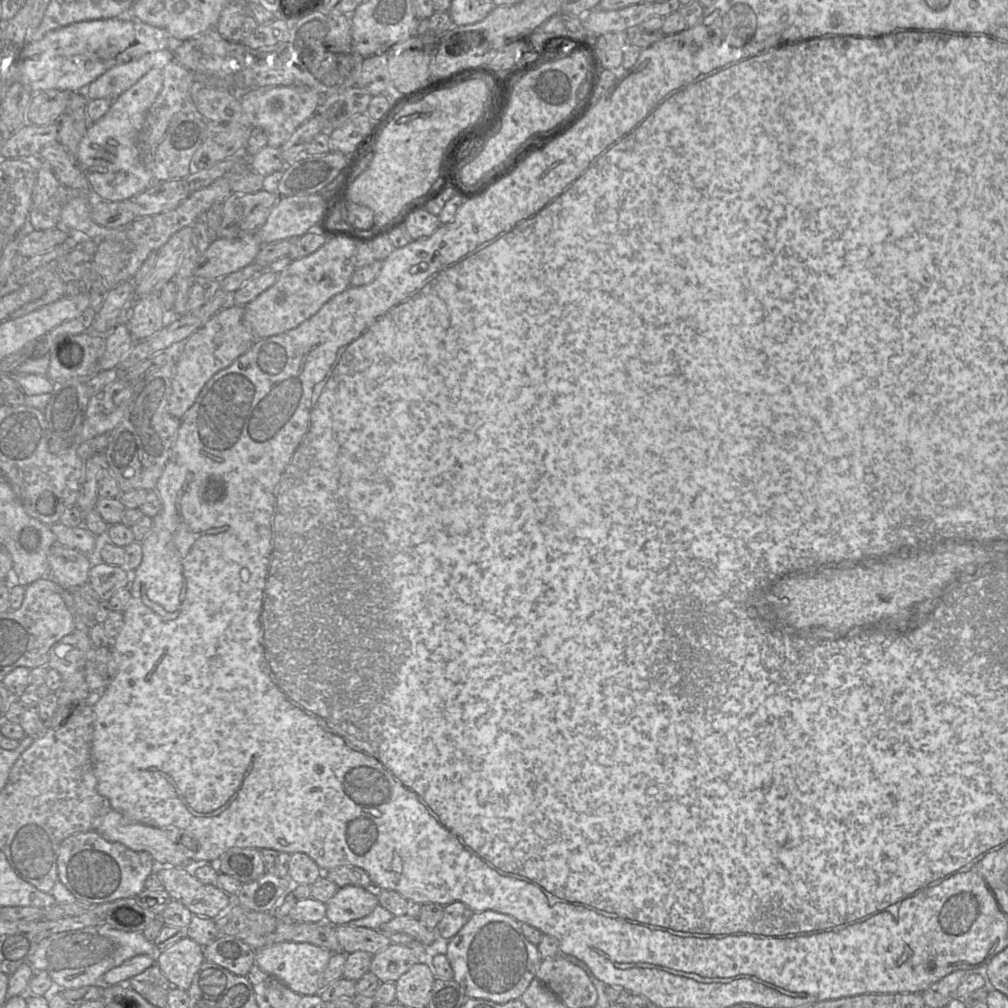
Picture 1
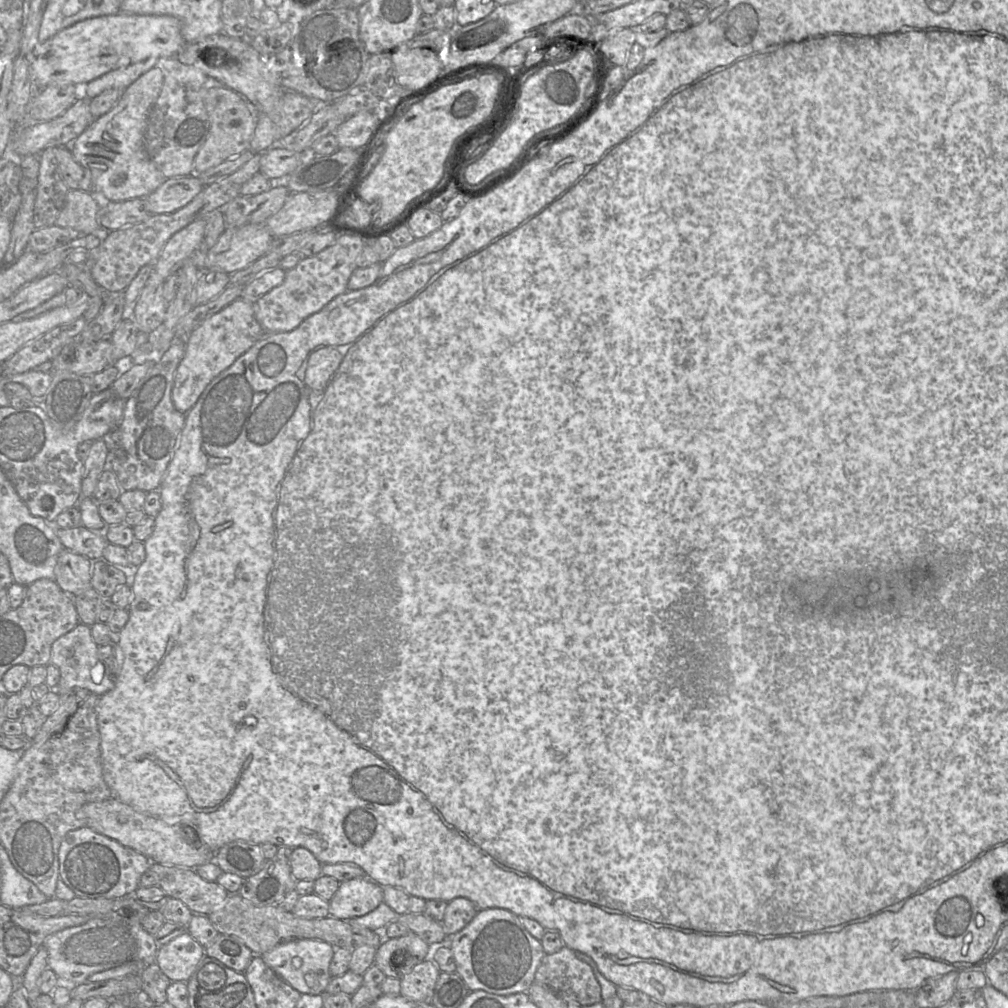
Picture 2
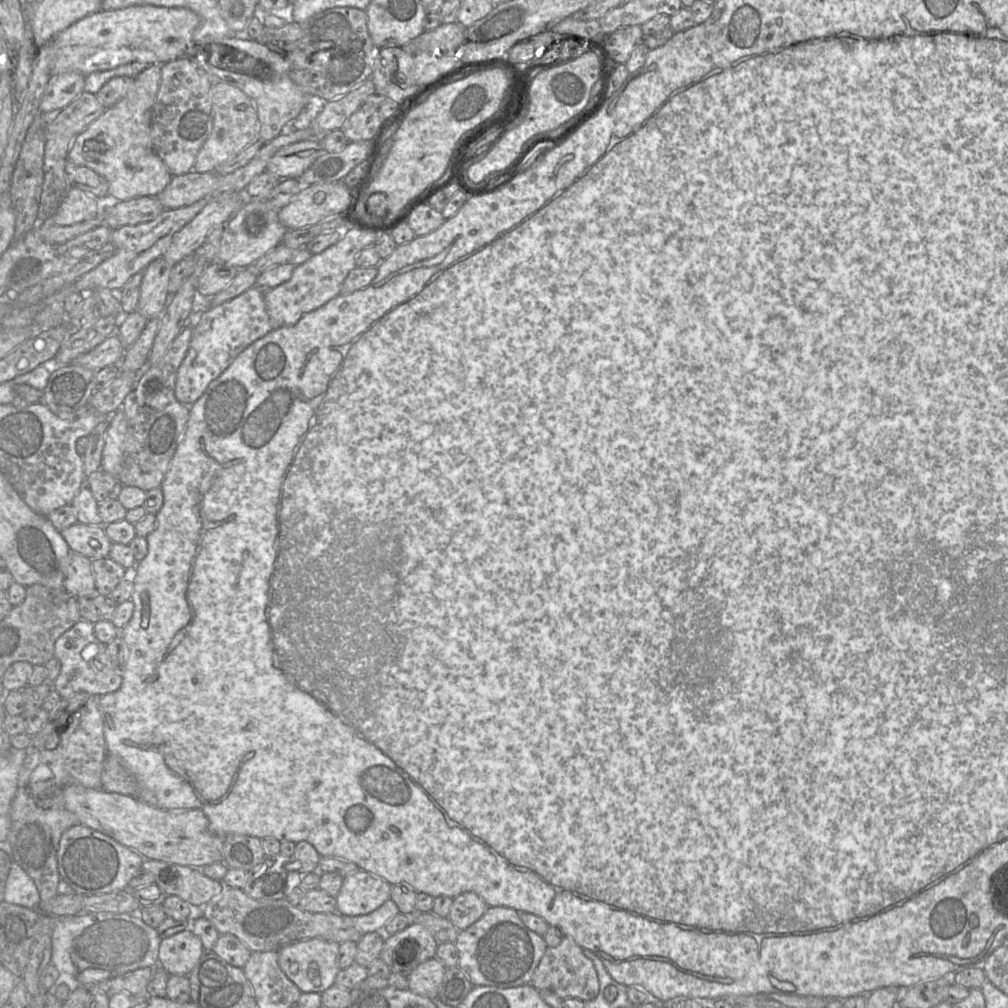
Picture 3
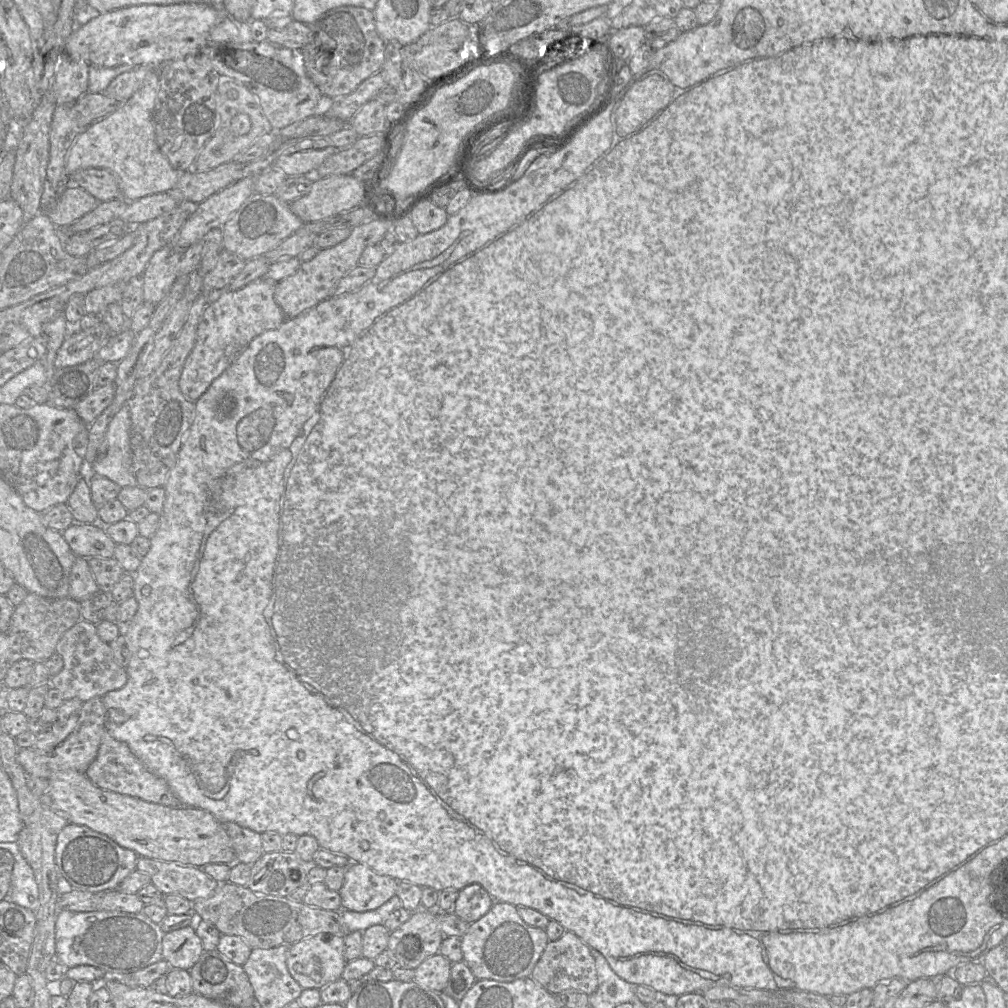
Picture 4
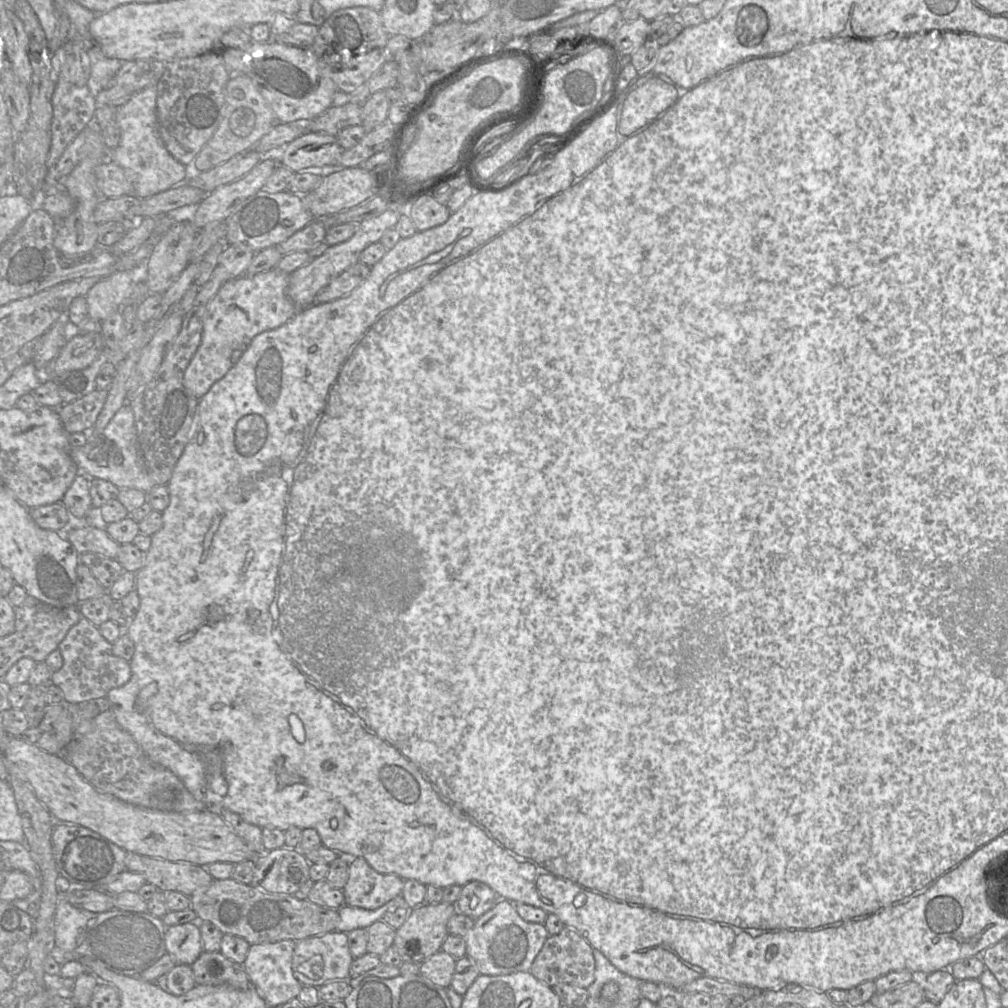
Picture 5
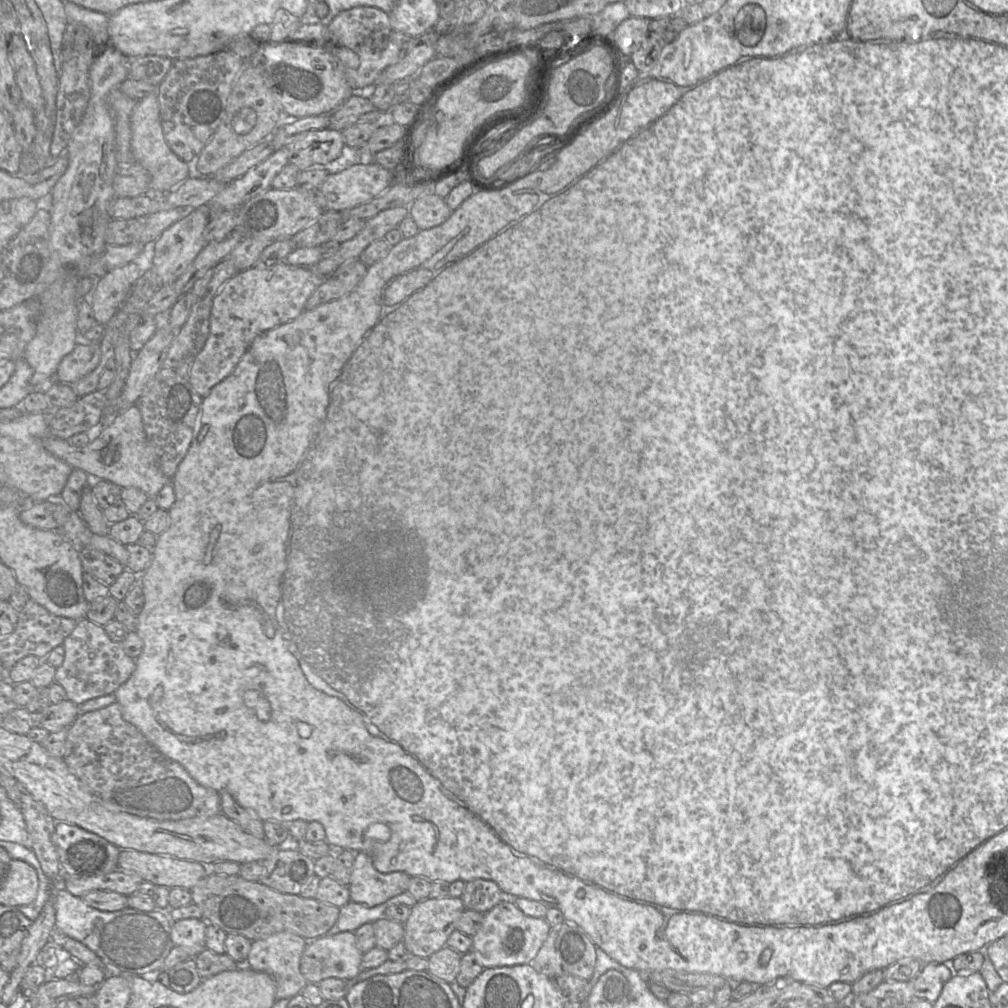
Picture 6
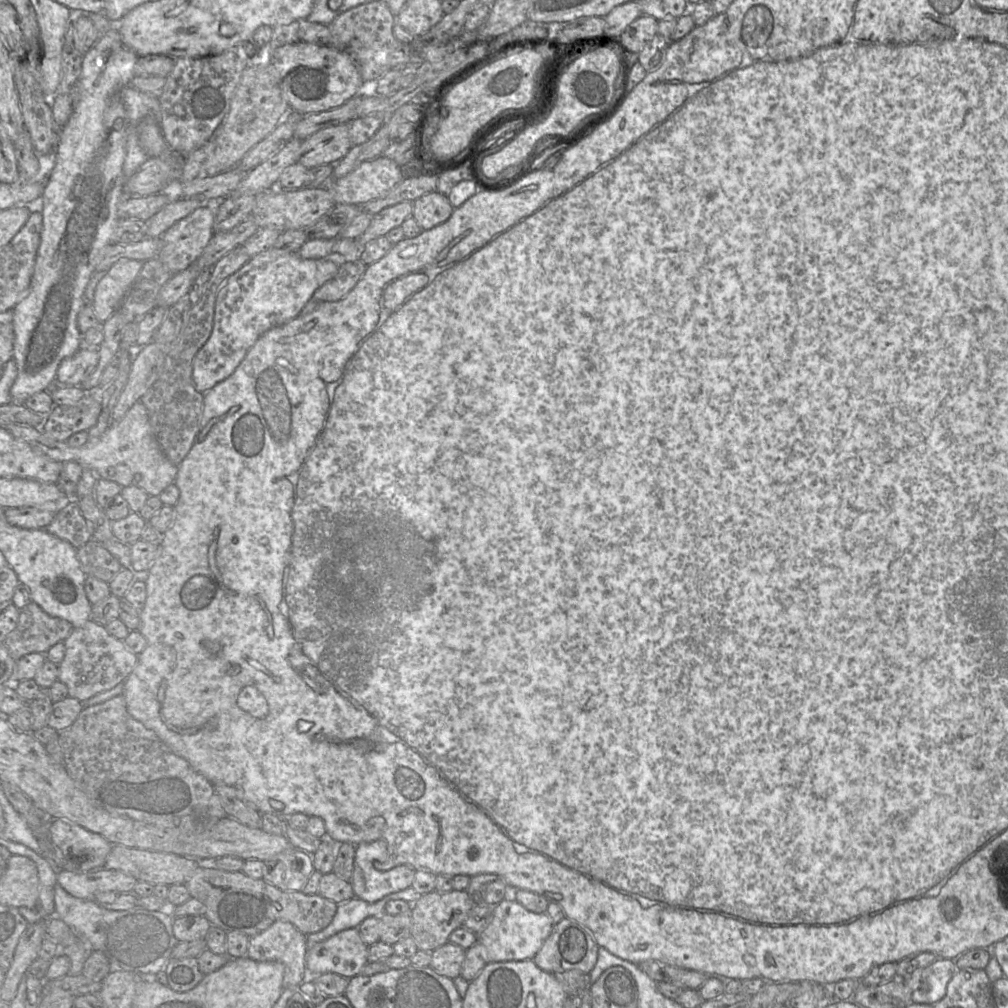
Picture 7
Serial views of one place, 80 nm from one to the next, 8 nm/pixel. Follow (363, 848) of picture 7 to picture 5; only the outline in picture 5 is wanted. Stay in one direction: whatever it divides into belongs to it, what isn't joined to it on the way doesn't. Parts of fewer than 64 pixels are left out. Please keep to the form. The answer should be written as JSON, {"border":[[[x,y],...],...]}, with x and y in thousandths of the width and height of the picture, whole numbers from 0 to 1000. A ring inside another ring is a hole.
{"border":[[[359,850],[346,859],[346,871],[340,881],[342,897],[372,903],[398,888],[401,872],[394,867],[372,864]]]}

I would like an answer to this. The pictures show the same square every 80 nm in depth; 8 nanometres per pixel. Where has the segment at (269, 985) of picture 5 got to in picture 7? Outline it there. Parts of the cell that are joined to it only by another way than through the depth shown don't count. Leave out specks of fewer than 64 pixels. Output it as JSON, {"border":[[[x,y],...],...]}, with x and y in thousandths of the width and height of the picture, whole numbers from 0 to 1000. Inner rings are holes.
{"border":[[[273,914],[264,923],[249,929],[245,949],[282,956],[281,981],[296,980],[303,973],[305,928],[287,915]]]}

